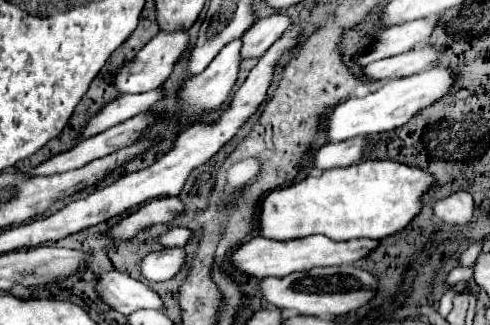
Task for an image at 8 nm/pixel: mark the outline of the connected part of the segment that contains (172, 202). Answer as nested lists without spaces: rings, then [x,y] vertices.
[[[174,196],[156,198],[156,200],[148,202],[146,206],[138,208],[134,214],[120,220],[116,226],[112,226],[110,234],[112,234],[112,238],[126,240],[150,224],[172,220],[178,212],[182,212],[182,202],[178,198],[174,198]]]

